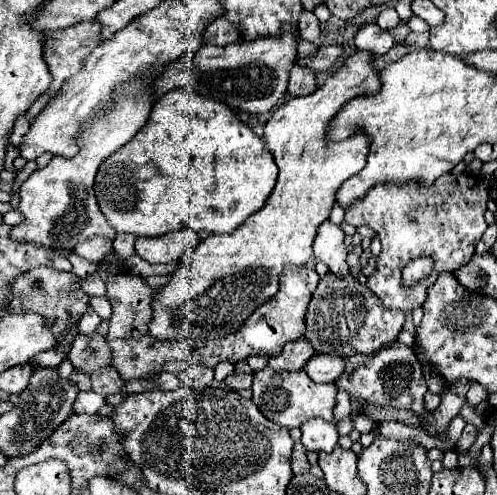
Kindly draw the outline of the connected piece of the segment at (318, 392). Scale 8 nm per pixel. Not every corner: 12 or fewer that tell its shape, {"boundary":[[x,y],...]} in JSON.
{"boundary":[[306,370],[254,372],[252,402],[272,422],[332,422],[334,384]]}

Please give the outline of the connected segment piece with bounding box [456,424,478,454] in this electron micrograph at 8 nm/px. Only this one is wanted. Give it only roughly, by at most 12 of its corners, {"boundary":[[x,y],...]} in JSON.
{"boundary":[[466,424],[460,440],[458,452],[466,452],[478,436],[474,424]]}

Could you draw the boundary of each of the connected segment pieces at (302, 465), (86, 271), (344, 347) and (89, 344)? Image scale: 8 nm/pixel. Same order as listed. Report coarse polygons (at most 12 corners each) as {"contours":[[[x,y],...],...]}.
{"contours":[[[296,442],[292,452],[293,474],[310,470],[306,448]],[[73,251],[68,260],[80,279],[92,275],[97,264],[88,262]],[[328,272],[312,294],[304,338],[314,354],[374,354],[404,312],[358,278]],[[78,332],[68,352],[76,370],[90,376],[112,366],[100,332]]]}

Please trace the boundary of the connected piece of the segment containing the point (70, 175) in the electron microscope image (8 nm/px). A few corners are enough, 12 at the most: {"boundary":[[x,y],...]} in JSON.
{"boundary":[[150,82],[118,94],[20,186],[12,242],[72,250],[116,236],[98,208],[100,164],[146,124]]}

